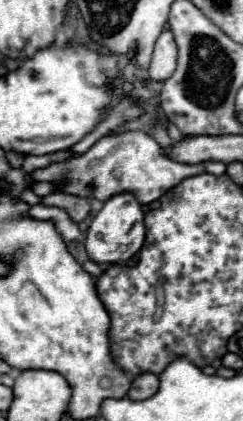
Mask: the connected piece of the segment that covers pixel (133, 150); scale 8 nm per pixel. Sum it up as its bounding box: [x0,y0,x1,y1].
[30,132,226,204]

